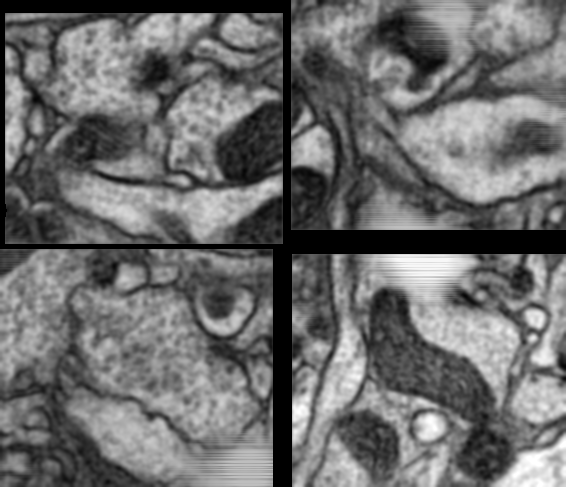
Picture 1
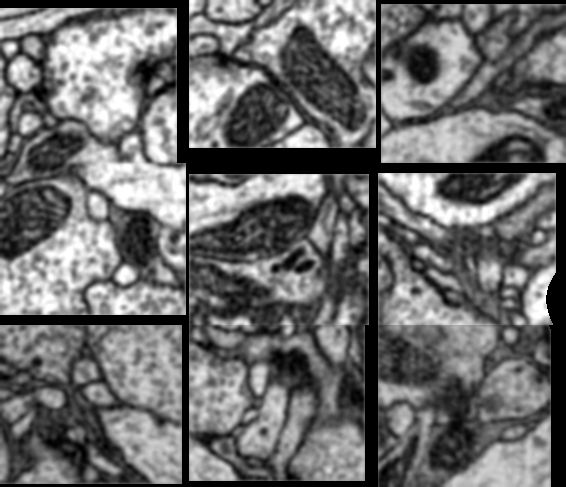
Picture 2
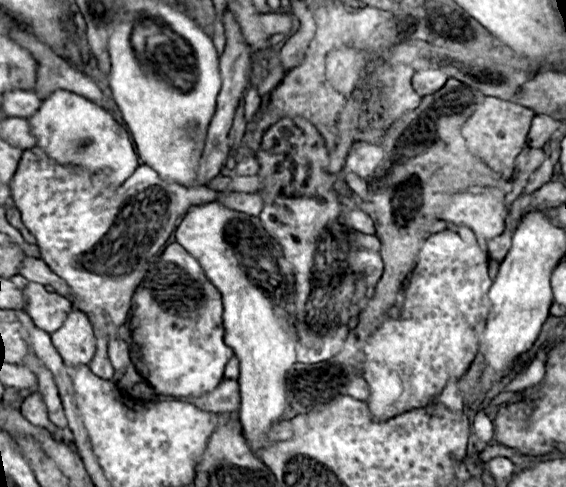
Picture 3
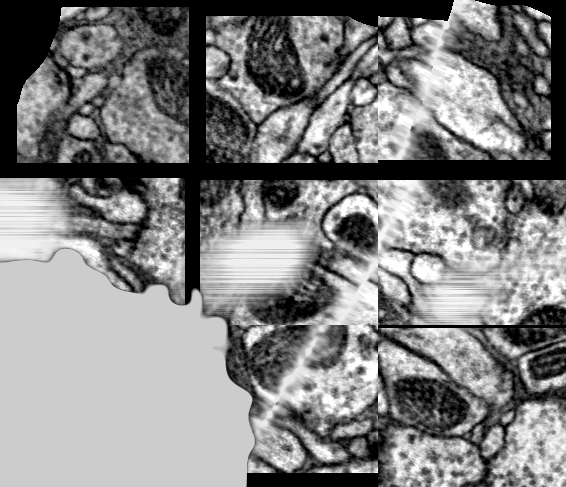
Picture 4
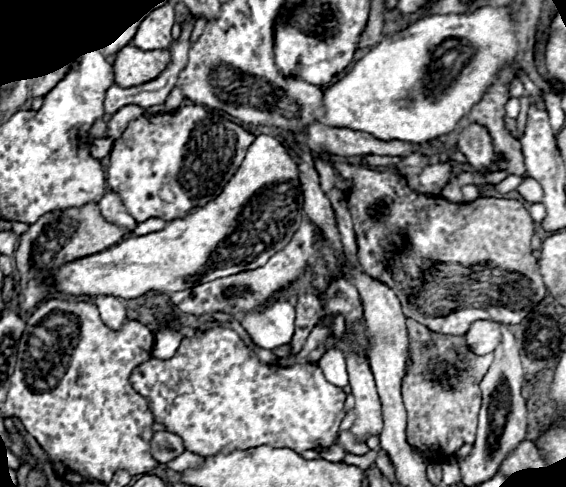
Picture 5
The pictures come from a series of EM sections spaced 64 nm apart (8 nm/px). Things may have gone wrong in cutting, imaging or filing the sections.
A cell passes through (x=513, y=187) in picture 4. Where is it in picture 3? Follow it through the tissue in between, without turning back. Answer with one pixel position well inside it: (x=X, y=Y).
(x=452, y=398)

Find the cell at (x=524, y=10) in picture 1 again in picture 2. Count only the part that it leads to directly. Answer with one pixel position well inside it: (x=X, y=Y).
(x=493, y=43)

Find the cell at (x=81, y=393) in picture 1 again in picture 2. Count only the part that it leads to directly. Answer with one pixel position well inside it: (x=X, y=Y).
(x=98, y=393)

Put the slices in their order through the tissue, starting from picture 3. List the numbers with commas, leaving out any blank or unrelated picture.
3, 2, 5, 1, 4

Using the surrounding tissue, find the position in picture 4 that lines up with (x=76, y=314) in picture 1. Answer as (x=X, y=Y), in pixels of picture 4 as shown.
(x=493, y=246)

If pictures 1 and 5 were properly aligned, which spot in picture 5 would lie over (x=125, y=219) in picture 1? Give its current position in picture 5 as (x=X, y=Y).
(x=121, y=286)

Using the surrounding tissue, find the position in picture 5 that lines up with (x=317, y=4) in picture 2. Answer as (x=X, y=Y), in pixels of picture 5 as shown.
(x=212, y=27)

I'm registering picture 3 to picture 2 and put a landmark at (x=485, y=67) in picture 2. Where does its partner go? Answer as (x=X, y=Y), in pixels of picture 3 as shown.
(x=68, y=84)

